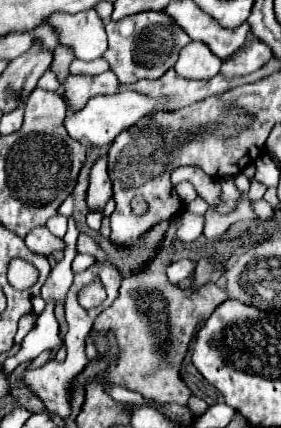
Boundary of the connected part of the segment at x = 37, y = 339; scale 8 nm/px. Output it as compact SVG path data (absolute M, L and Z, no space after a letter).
M52 300L46 302L46 308L38 316L34 330L30 330L30 334L24 338L22 350L18 350L18 354L16 354L22 358L22 362L34 360L44 350L56 352L56 348L60 348L62 340L58 336L58 320L54 316L54 306L56 304Z

